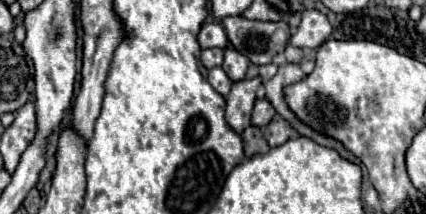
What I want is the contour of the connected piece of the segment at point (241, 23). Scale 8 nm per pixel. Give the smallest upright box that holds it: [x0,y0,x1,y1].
[222,16,290,66]

